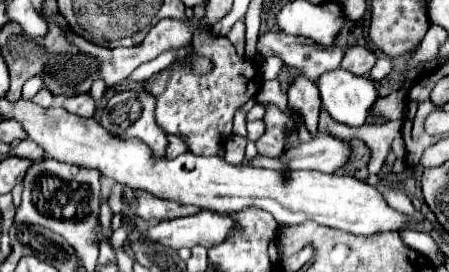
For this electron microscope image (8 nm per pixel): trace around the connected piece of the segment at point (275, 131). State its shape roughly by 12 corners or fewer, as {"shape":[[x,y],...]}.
{"shape":[[266,106],[266,132],[256,142],[260,154],[280,154],[292,118]]}

